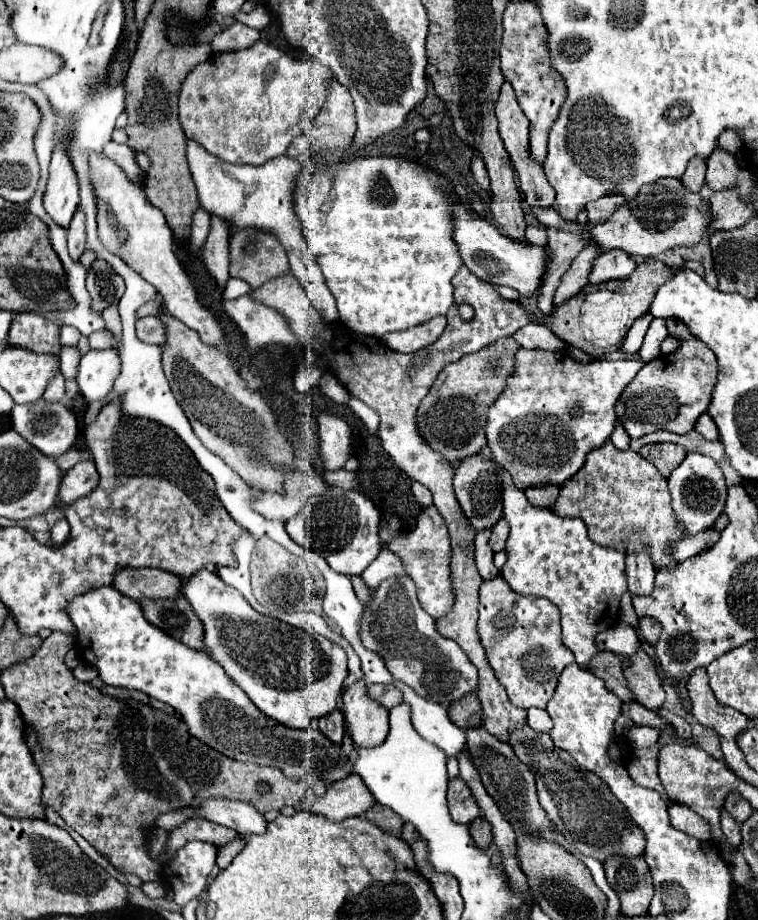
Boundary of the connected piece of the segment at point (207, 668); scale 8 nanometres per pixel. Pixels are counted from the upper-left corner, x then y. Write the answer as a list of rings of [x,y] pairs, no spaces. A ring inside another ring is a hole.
[[[103,586],[97,590],[91,590],[83,596],[77,596],[69,604],[69,616],[73,624],[77,626],[77,650],[83,656],[85,662],[93,664],[99,670],[99,676],[105,684],[111,686],[125,686],[145,692],[147,696],[153,696],[169,706],[173,706],[177,712],[181,712],[183,720],[189,726],[189,732],[205,742],[207,746],[215,748],[217,752],[239,760],[239,762],[251,762],[257,766],[273,766],[279,768],[287,778],[291,780],[303,780],[307,776],[315,776],[323,780],[327,786],[335,784],[351,774],[351,760],[347,754],[343,754],[339,744],[333,744],[327,736],[319,732],[317,726],[309,726],[305,730],[293,730],[287,728],[273,718],[265,716],[251,698],[239,690],[235,682],[225,674],[223,666],[209,658],[207,652],[191,650],[189,646],[183,646],[183,642],[177,642],[157,626],[145,620],[143,610],[139,602],[119,594],[113,586]]]

